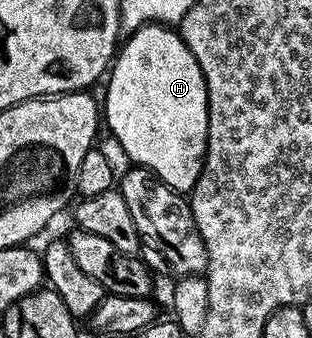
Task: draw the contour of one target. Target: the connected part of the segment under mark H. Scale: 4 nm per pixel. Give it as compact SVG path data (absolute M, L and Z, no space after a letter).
M169 24L140 26L126 38L117 50L105 82L105 128L106 125L110 128L111 135L118 140L119 147L134 160L131 162L135 166L149 169L178 193L189 194L202 170L208 135L208 95L200 63L196 63L196 55L188 51L181 32L175 31Z

